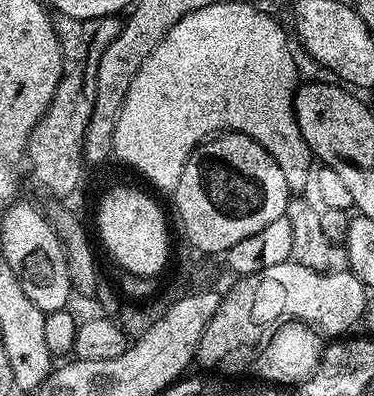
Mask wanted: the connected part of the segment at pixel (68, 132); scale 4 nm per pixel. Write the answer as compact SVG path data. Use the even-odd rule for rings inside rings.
M119 16L114 17L99 17L97 21L79 21L78 19L74 19L73 17L60 17L59 20L56 21L56 33L60 37L60 49L64 53L64 77L58 83L58 91L54 91L54 99L50 103L50 107L46 110L46 112L42 115L42 119L37 125L34 127L34 131L32 132L32 138L28 141L28 151L26 154L27 162L30 164L30 169L32 165L32 177L37 181L38 184L41 185L42 188L45 189L46 192L49 193L52 197L68 197L72 192L75 191L76 188L80 185L80 176L83 175L84 169L86 170L86 162L84 160L84 126L88 124L88 115L89 110L87 108L80 109L80 100L85 100L86 97L86 89L84 93L84 60L88 57L88 52L92 49L92 44L95 43L96 37L100 40L100 43L107 43L115 39L116 36L120 33L122 21Z

